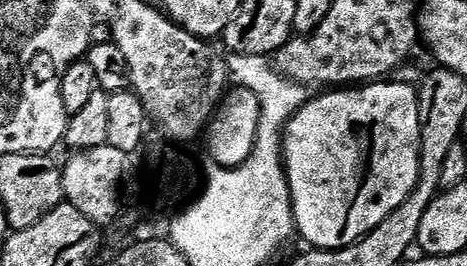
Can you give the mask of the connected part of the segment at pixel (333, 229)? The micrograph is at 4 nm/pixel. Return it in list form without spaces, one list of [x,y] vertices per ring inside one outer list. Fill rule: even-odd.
[[[370,82],[365,86],[346,86],[341,90],[323,92],[326,92],[323,96],[318,96],[315,100],[308,101],[307,104],[305,101],[284,125],[281,157],[284,161],[286,185],[290,188],[294,222],[300,236],[302,232],[302,236],[306,240],[326,240],[322,242],[357,240],[358,237],[371,232],[376,226],[380,226],[380,222],[384,222],[384,218],[388,218],[388,214],[392,214],[392,210],[396,210],[406,201],[411,189],[417,184],[421,143],[418,94],[413,84],[393,84],[391,82]]]

